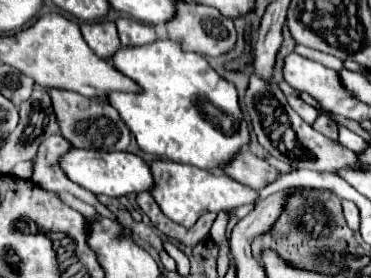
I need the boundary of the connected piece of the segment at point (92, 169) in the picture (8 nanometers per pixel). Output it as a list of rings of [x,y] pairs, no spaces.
[[[70,148],[60,158],[62,172],[76,182],[78,186],[90,190],[92,194],[106,194],[106,196],[126,196],[126,194],[138,194],[148,192],[154,186],[150,166],[130,152],[102,152],[102,150],[80,150]]]

